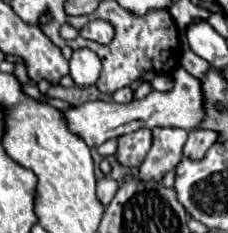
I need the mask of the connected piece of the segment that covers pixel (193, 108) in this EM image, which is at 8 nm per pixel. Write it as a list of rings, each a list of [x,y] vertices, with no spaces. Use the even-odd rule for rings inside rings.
[[[183,66],[175,70],[175,86],[169,92],[157,92],[153,90],[143,100],[135,100],[129,104],[117,104],[117,102],[87,102],[83,106],[75,106],[73,110],[63,110],[63,116],[71,128],[71,132],[79,134],[87,146],[99,146],[109,138],[117,138],[119,134],[127,134],[131,130],[139,130],[143,126],[155,128],[155,126],[179,126],[185,130],[191,130],[201,124],[205,118],[203,108],[203,88],[197,78],[191,78],[191,74],[185,72]]]

